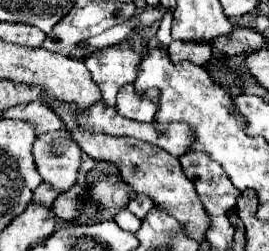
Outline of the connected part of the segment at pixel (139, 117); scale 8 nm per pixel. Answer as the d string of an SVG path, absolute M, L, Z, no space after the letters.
M129 83L117 93L117 111L127 119L149 123L157 113L157 97L153 97L153 93L149 93L149 97L137 97L137 91Z

